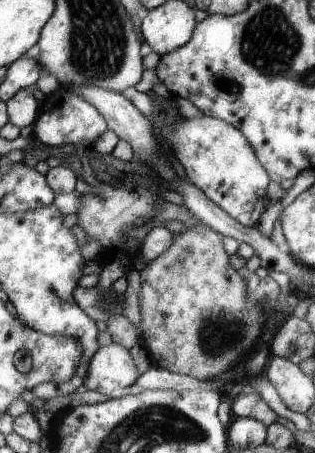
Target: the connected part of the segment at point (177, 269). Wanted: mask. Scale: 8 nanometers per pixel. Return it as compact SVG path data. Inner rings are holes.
M201 221L195 226L187 224L187 228L187 232L182 234L175 233L172 246L156 259L149 261L144 269L140 269L142 318L140 344L149 357L151 367L161 367L174 373L192 376L197 380L212 380L215 376L219 376L228 368L231 368L245 352L249 352L255 346L255 340L259 338L259 334L263 330L263 310L261 310L258 300L255 303L249 304L249 300L245 298L245 279L237 270L233 270L229 266L229 254L225 254L225 250L223 250L223 235Z

